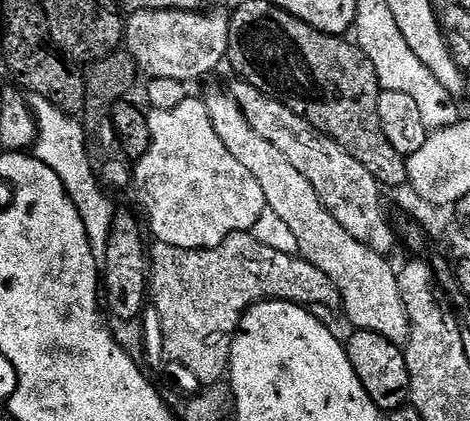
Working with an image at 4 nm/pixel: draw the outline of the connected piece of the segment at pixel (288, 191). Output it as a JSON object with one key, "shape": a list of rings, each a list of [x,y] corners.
{"shape":[[[227,91],[205,93],[206,108],[210,111],[212,126],[216,134],[220,134],[220,142],[228,146],[232,158],[240,162],[240,166],[248,166],[252,178],[260,182],[260,190],[266,195],[266,206],[276,212],[281,219],[296,234],[299,239],[299,253],[303,260],[312,262],[336,286],[336,290],[342,296],[342,310],[346,312],[352,328],[357,331],[378,333],[398,347],[405,347],[410,340],[410,323],[407,310],[403,305],[400,286],[398,285],[397,271],[392,267],[385,255],[381,252],[373,252],[368,246],[356,242],[336,218],[320,202],[312,182],[272,146],[272,142],[264,142],[252,126],[248,126],[248,118],[236,106],[236,102],[230,99]]]}

